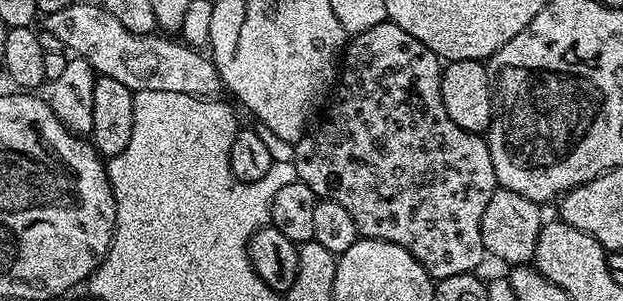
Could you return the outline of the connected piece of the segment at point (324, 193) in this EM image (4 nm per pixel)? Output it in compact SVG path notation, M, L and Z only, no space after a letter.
M385 20L376 27L368 27L368 31L353 34L340 57L340 76L336 81L338 94L333 94L334 106L326 117L326 122L319 129L311 128L294 147L294 166L300 181L312 188L321 200L340 202L356 223L362 237L376 238L381 241L396 243L404 247L417 261L423 265L431 277L438 281L448 279L448 275L464 275L475 272L484 258L482 240L480 239L480 219L484 219L484 207L488 207L488 199L492 199L494 190L499 188L496 171L492 167L492 155L486 146L485 136L464 131L464 127L456 127L452 119L448 119L448 111L444 111L440 83L442 82L443 62L429 49L420 43L420 39L412 39L404 27L395 21Z

